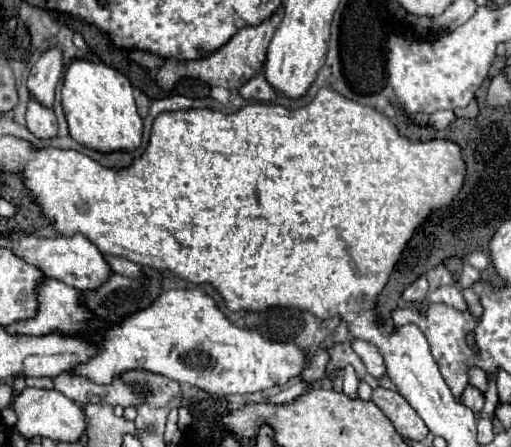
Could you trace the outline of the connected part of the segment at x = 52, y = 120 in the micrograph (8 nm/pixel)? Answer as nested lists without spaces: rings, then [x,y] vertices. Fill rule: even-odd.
[[[30,95],[28,111],[26,111],[26,125],[38,139],[56,137],[56,115],[50,107],[40,105],[36,97]]]

